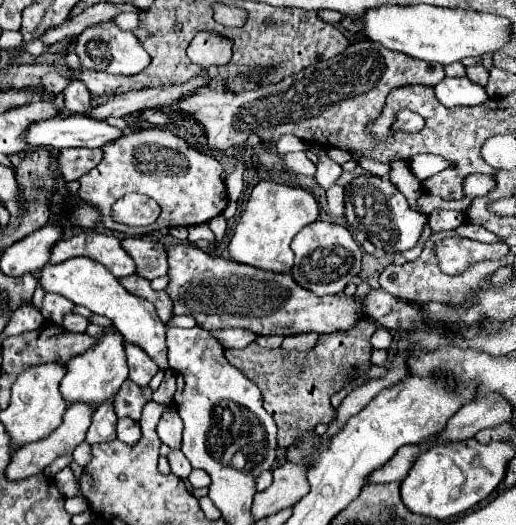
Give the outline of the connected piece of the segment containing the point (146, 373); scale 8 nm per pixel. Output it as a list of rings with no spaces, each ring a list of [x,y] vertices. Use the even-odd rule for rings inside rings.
[[[125,343],[125,353],[129,365],[129,379],[141,387],[149,385],[149,381],[157,373],[157,365],[153,363],[153,359],[149,359],[149,355],[145,355],[145,351],[141,351],[141,347],[133,343]]]

